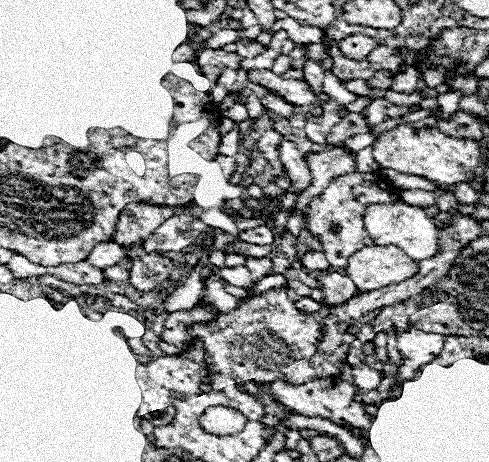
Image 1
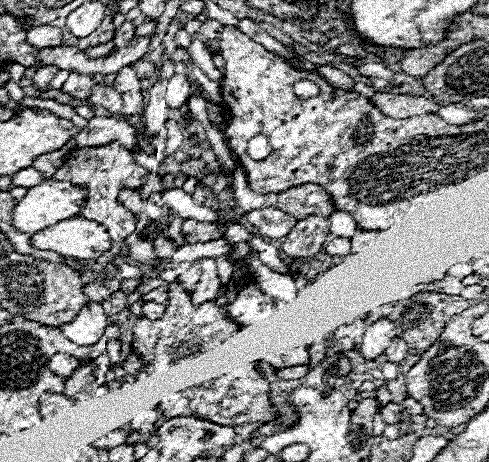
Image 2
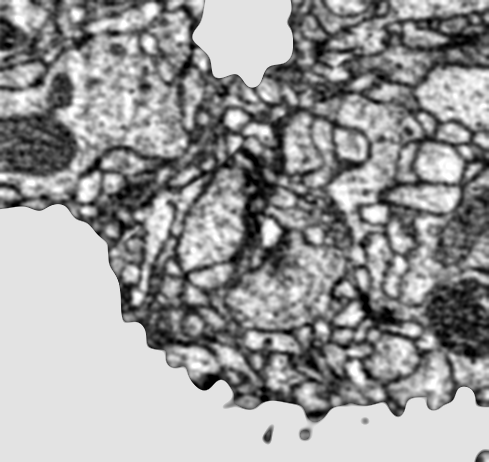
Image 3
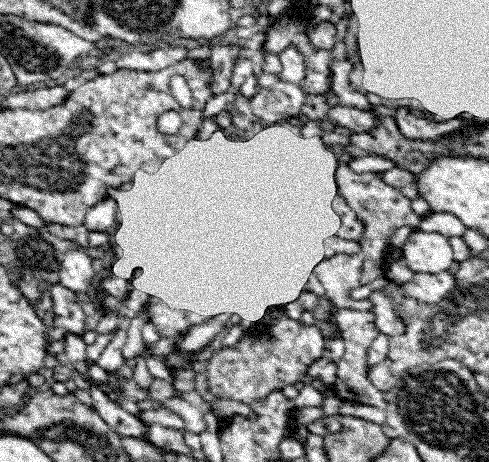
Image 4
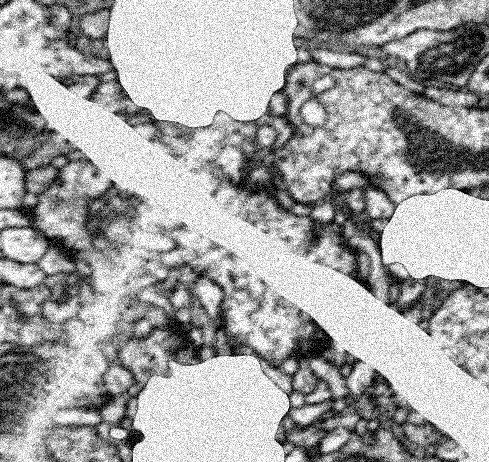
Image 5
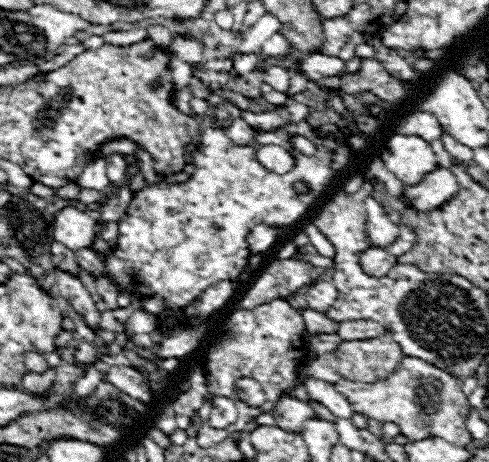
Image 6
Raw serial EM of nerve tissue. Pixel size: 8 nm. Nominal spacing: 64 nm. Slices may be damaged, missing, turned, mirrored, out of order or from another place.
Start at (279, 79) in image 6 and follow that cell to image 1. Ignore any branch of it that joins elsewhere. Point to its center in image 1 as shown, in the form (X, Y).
(295, 166)

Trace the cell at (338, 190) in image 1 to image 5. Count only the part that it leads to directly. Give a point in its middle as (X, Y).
(64, 208)

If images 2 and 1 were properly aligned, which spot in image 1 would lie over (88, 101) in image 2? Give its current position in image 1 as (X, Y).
(361, 129)

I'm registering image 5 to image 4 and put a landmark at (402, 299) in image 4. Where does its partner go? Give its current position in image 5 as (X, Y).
(56, 285)

